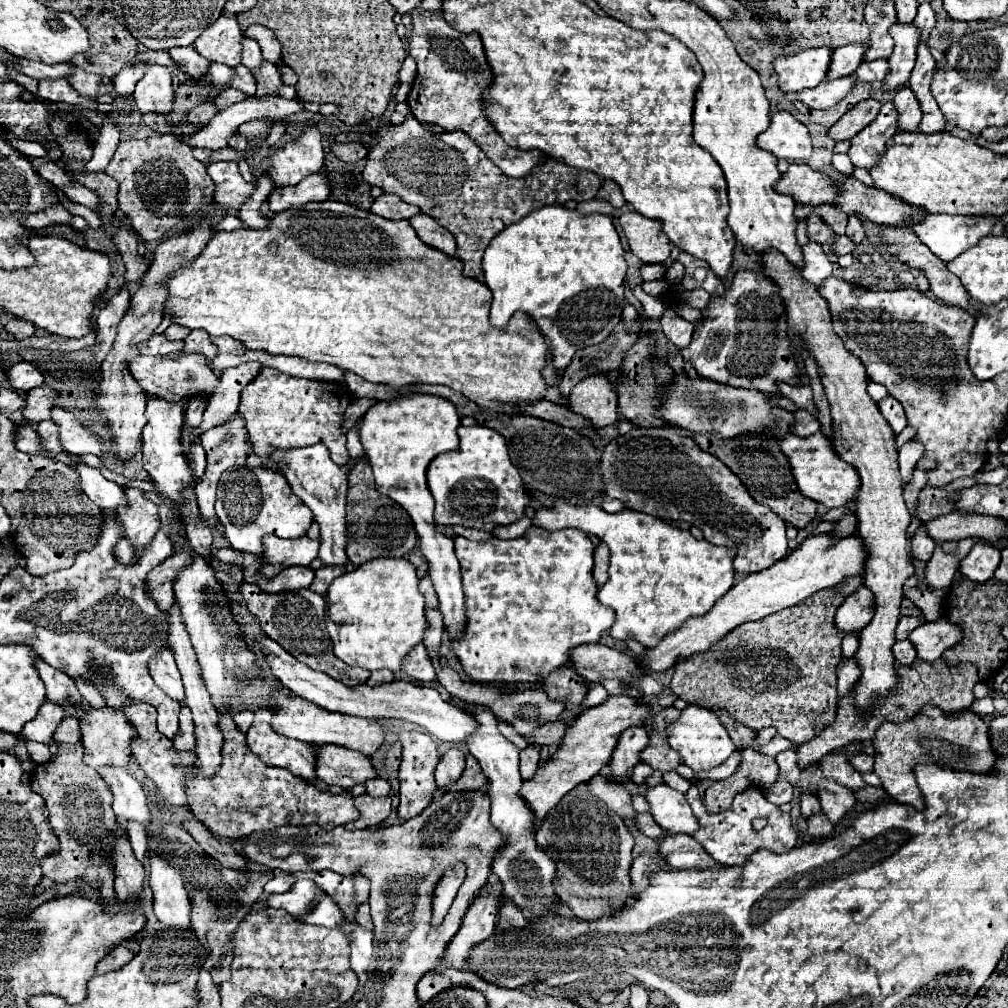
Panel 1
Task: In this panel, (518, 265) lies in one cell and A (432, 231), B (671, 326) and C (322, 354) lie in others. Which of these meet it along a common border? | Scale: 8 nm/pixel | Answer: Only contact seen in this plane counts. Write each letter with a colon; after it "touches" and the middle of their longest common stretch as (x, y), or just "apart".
A: apart
B: apart
C: touches (512, 315)

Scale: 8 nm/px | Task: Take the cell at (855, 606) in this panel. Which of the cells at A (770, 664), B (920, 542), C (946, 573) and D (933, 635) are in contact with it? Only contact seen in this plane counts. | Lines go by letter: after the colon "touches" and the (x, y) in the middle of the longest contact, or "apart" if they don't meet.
A: touches (839, 606)
B: apart
C: apart
D: apart

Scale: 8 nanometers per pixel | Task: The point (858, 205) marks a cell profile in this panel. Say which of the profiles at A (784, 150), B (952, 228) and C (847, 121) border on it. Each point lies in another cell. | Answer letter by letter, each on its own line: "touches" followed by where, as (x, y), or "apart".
A: apart
B: touches (911, 216)
C: apart

